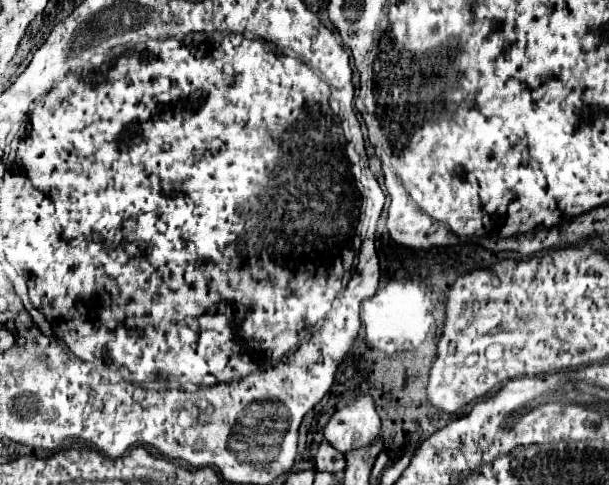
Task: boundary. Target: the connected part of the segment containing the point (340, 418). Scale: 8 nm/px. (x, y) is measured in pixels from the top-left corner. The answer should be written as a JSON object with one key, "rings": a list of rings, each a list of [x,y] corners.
{"rings":[[[369,391],[355,395],[345,407],[337,409],[325,425],[325,439],[341,453],[369,445],[381,431],[381,421]]]}

